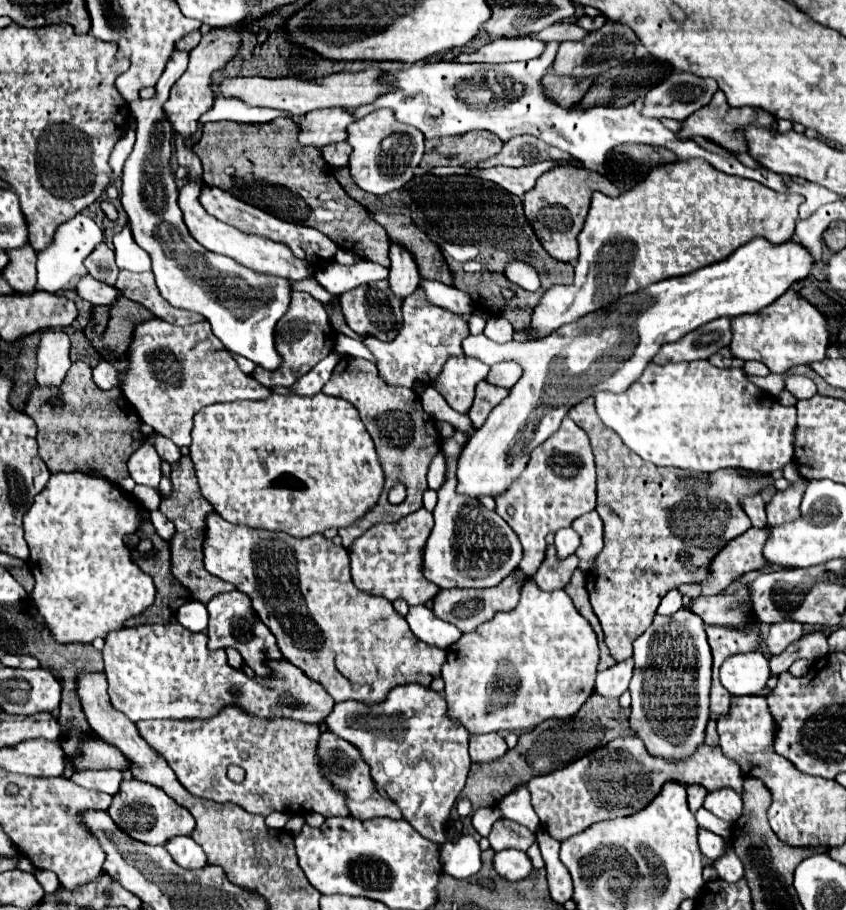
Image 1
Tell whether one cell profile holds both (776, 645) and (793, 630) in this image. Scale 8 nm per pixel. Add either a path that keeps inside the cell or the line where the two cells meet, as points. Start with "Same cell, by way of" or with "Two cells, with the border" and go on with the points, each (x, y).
Same cell, by way of (786, 641)

